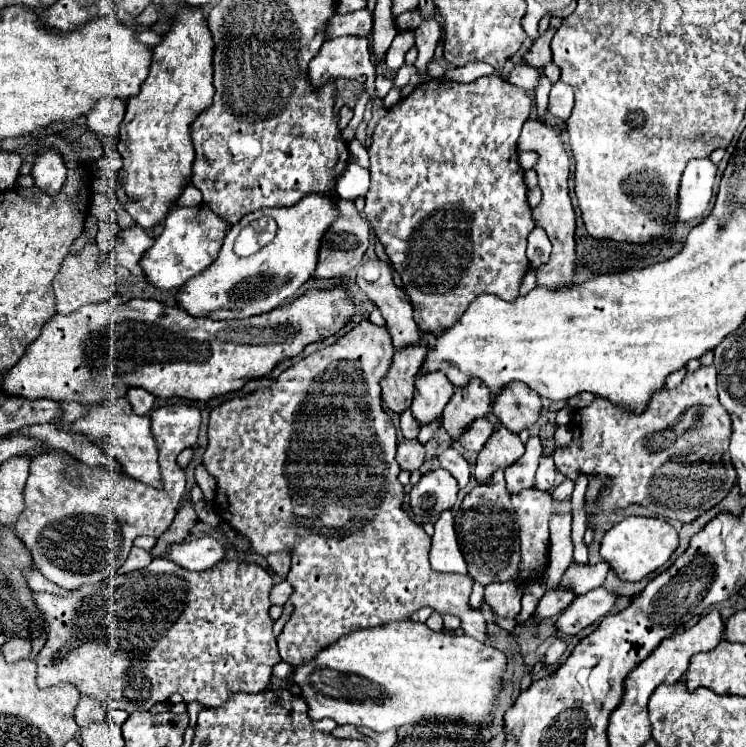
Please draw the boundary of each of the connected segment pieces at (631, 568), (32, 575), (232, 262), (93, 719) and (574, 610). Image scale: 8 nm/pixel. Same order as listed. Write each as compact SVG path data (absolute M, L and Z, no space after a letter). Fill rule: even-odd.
M630 515L604 533L600 543L600 557L612 567L612 571L622 581L636 583L642 581L648 573L662 567L676 551L676 547L678 547L678 533L666 519Z
M32 569L32 571L28 571L26 575L28 575L28 577L26 577L26 579L28 579L28 585L30 585L32 591L36 591L36 593L38 593L38 591L52 593L52 595L66 595L66 593L68 593L66 589L62 589L62 587L50 583L50 581L48 581L48 579L38 571L38 569L36 569L36 571Z
M306 195L292 207L278 209L258 209L246 215L240 223L232 225L224 237L224 245L212 263L212 269L204 269L200 277L192 277L184 289L178 289L176 301L192 317L210 317L210 319L244 319L252 315L262 315L274 307L290 301L296 291L312 277L318 263L320 239L326 233L328 225L336 219L336 199L322 195ZM268 215L278 223L278 233L272 243L262 247L250 257L238 257L232 251L232 245L242 227L250 221Z
M82 697L78 707L76 707L76 715L74 715L78 729L88 727L90 723L100 723L106 719L106 711L100 705L100 701L92 699L92 697Z
M596 587L586 595L576 597L558 617L556 629L564 635L578 635L584 627L592 625L596 619L608 615L614 607L616 595L604 587Z

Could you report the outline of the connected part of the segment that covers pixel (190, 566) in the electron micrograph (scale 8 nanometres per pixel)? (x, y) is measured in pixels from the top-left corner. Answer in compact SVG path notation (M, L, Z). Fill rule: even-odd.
M202 537L190 543L178 543L170 547L168 559L178 563L180 567L188 571L204 571L222 561L226 555L226 547L212 539L212 537Z

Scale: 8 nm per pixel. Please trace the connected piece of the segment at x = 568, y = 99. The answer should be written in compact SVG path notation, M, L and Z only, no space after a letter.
M556 81L552 85L550 91L550 103L548 103L548 111L558 117L558 119L568 119L572 113L572 105L574 105L574 91L568 83Z

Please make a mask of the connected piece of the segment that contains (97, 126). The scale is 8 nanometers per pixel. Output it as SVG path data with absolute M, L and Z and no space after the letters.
M100 99L96 107L88 113L86 123L88 129L94 131L96 135L104 137L118 137L120 133L120 123L126 113L126 103L120 99Z

